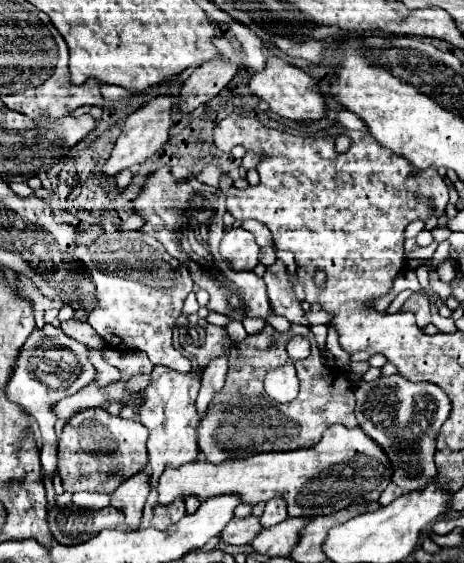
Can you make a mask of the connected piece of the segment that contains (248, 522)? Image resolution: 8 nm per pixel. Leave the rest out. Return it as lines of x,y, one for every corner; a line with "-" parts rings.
247,516
247,518
233,518
225,530
221,532
219,538
223,538
229,544
241,546
241,544
249,544
259,532
263,530
259,516

